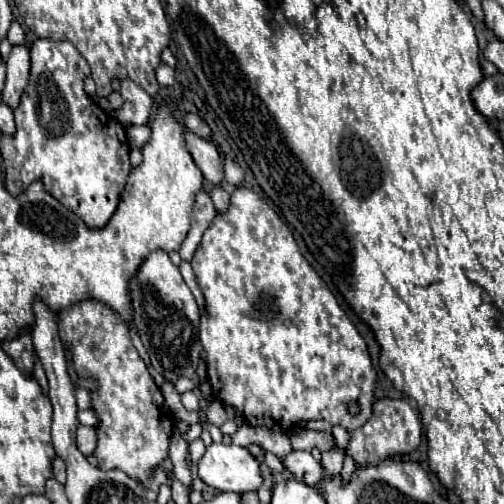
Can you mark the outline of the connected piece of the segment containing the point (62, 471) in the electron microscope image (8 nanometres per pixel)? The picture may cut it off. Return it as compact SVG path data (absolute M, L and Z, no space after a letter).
M58 456L52 458L52 472L54 472L54 478L56 478L60 484L66 482L66 466L64 466L64 460L62 460L62 458L58 458Z

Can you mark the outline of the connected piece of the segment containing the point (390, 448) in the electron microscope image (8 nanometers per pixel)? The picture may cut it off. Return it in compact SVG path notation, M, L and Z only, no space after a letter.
M380 398L374 400L372 404L370 420L360 428L350 430L348 446L340 452L344 456L350 456L358 466L376 466L376 462L384 462L384 458L396 458L414 452L420 440L422 440L422 426L416 408L406 400Z

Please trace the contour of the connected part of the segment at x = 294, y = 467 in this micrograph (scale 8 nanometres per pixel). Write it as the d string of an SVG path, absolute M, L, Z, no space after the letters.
M292 450L292 452L288 452L286 456L282 456L282 464L284 464L284 468L286 468L296 480L302 478L308 486L314 486L318 480L324 478L322 464L316 462L310 452Z

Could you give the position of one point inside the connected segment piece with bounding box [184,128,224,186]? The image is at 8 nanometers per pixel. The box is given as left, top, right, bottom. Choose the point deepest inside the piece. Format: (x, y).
(205, 155)

